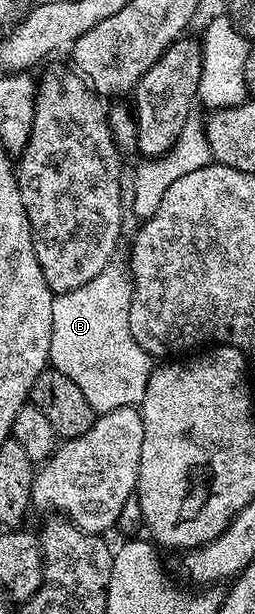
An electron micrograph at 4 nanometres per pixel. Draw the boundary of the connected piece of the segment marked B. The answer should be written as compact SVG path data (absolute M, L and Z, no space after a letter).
M116 255L107 267L87 281L81 288L72 289L53 297L53 327L49 363L55 370L73 380L82 391L82 396L98 414L114 408L139 405L145 396L146 384L154 365L145 345L136 337L132 323L132 285L127 259Z

